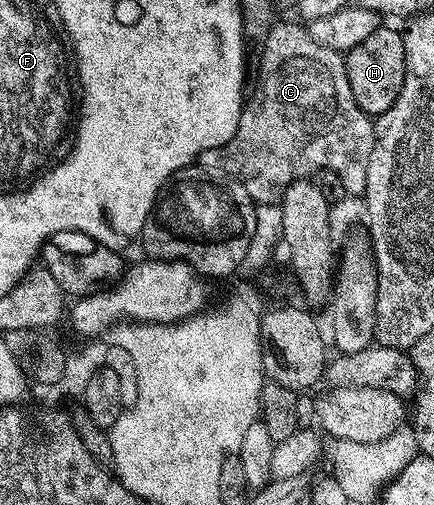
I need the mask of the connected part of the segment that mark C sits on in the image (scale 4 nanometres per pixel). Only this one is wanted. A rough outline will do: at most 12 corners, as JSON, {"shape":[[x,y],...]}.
{"shape":[[280,21],[225,147],[198,160],[279,204],[334,169],[363,196],[373,116],[344,55]]}

